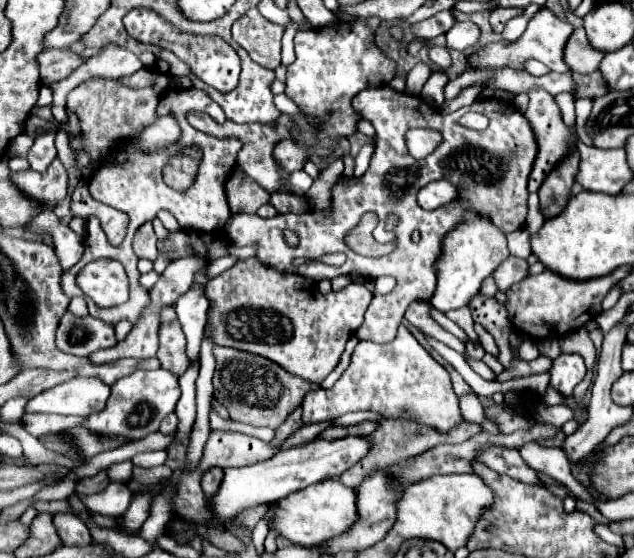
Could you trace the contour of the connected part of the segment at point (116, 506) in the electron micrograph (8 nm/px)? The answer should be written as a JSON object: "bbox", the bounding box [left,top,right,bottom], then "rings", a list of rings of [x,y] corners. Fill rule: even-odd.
{"bbox":[79,482,133,516],"rings":[[[111,482],[99,494],[93,494],[93,496],[79,494],[79,500],[93,512],[99,512],[105,516],[121,516],[129,508],[133,500],[133,492],[123,482]]]}

